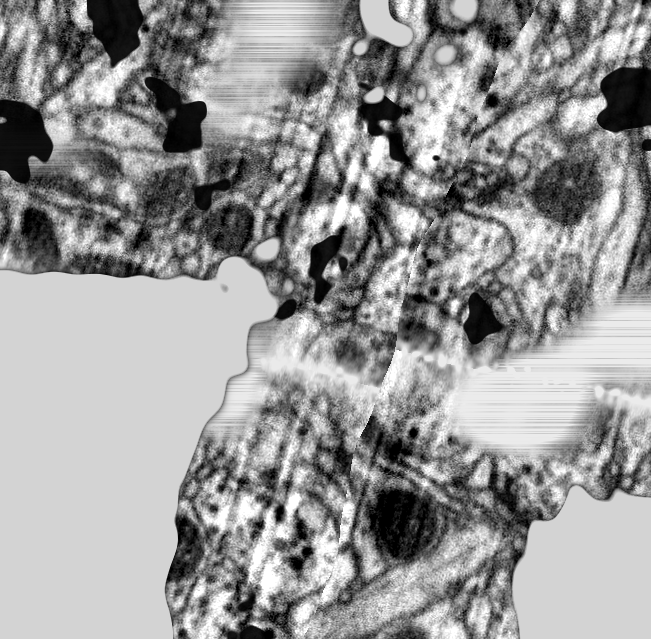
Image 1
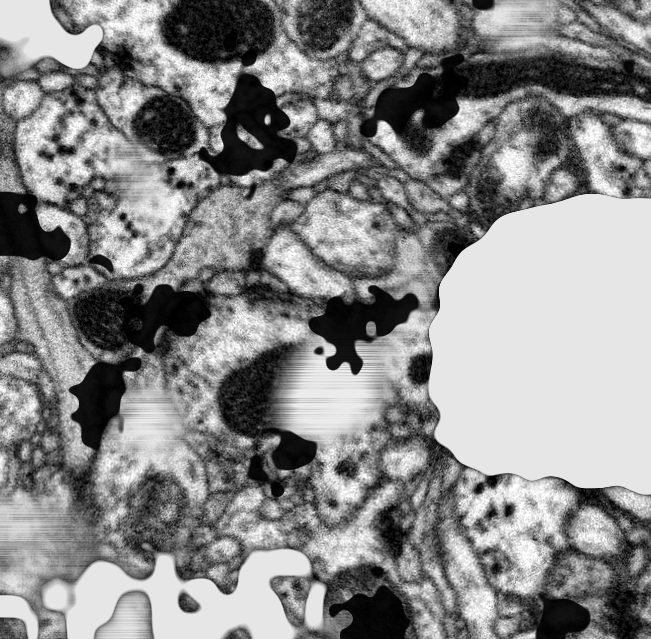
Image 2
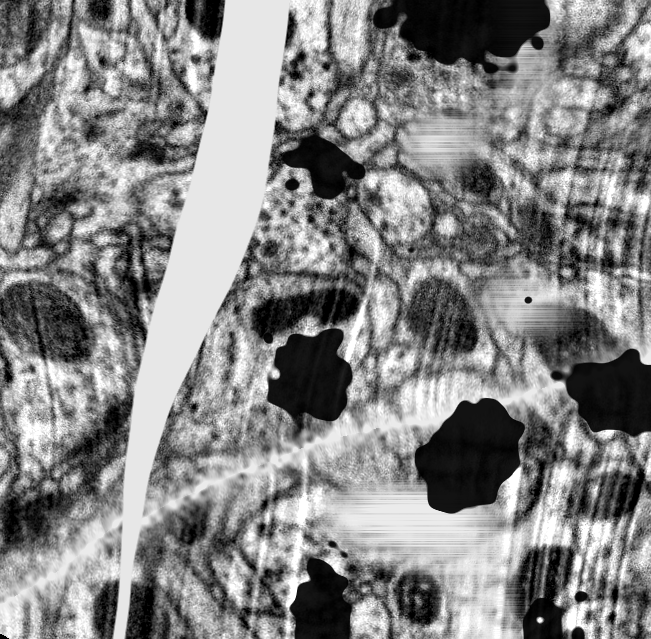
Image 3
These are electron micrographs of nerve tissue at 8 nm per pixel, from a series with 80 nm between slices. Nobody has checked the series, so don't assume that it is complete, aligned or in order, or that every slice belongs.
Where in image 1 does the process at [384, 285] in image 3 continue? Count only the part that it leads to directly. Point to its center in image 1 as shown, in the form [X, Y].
[288, 342]

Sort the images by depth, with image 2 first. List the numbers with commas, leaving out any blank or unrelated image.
2, 1, 3

